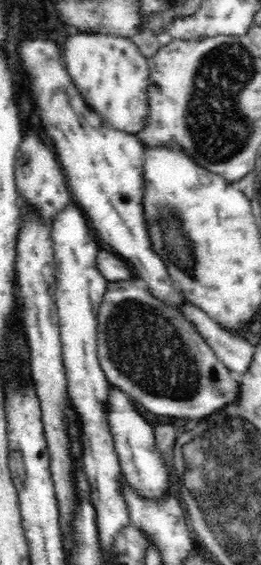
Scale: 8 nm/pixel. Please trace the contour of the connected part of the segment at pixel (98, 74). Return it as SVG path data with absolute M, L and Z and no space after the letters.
M81 31L68 37L64 55L68 73L87 104L98 111L109 126L137 137L144 129L149 109L149 65L139 47L129 38L102 31Z

